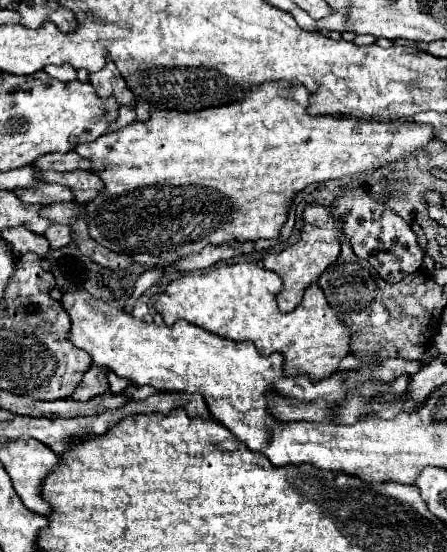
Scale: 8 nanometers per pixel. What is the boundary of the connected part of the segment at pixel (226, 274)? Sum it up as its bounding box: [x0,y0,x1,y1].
[154,263,348,381]

